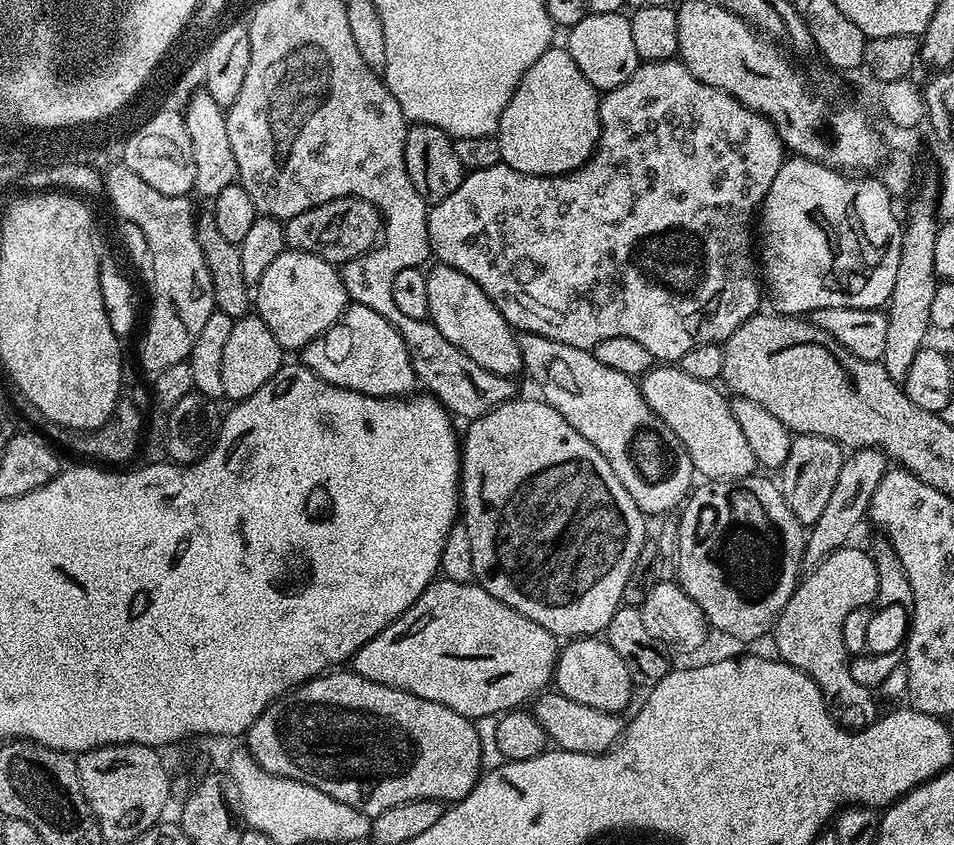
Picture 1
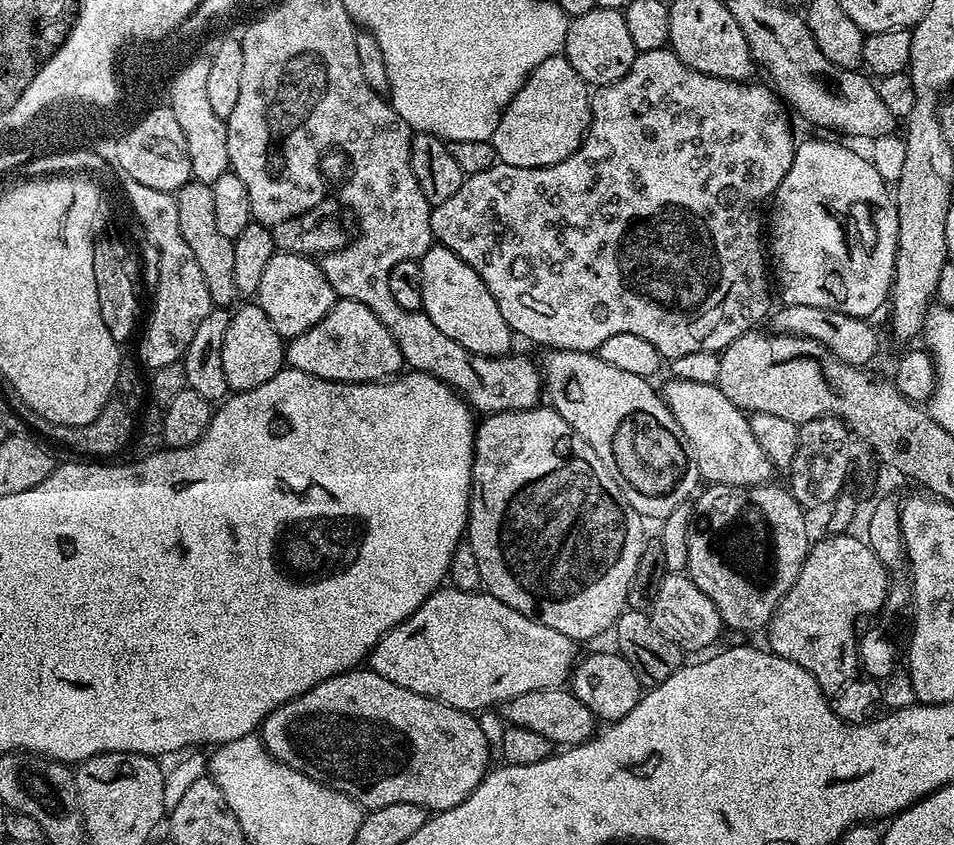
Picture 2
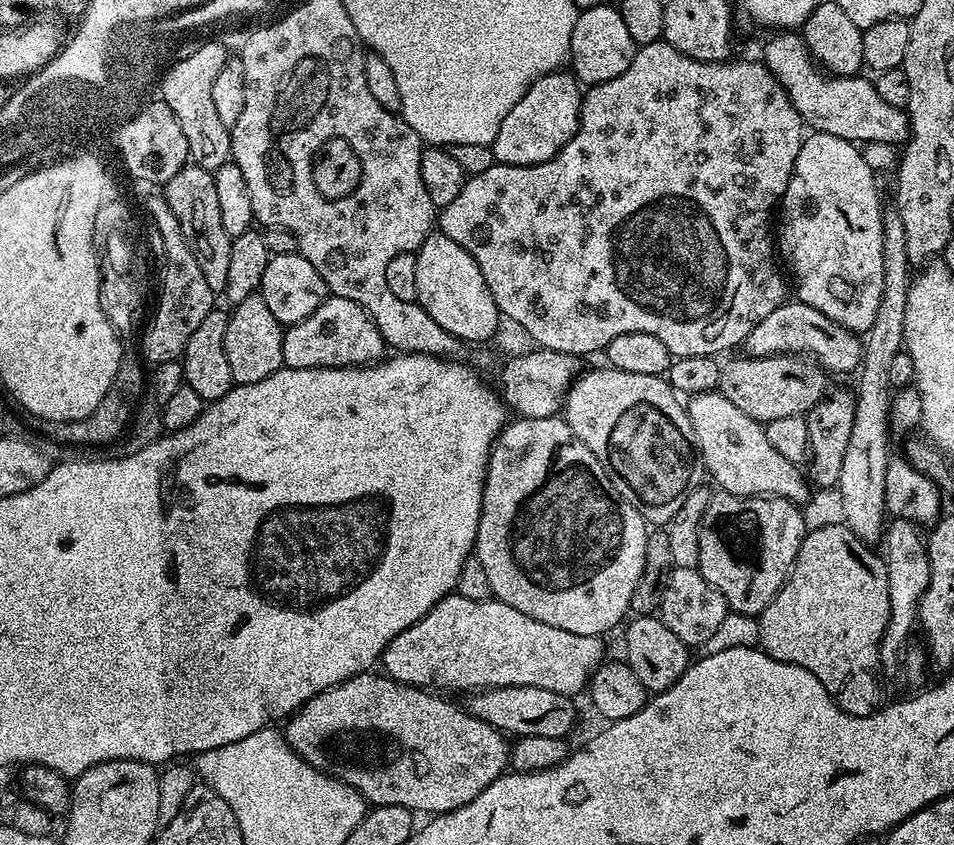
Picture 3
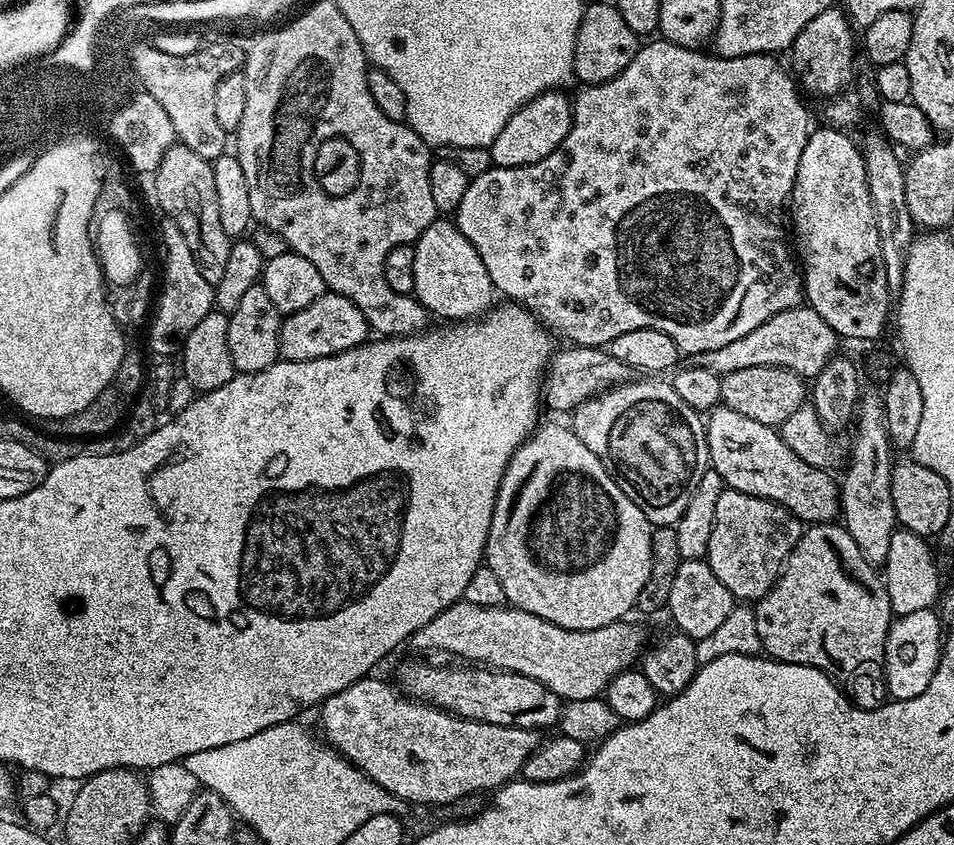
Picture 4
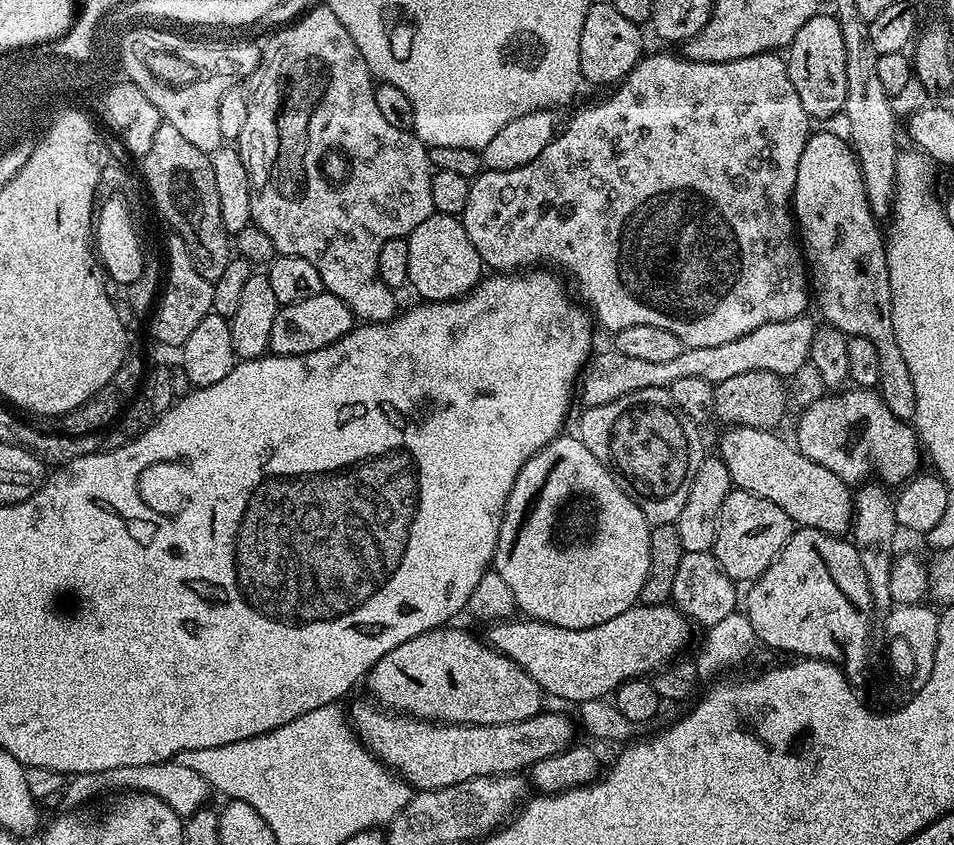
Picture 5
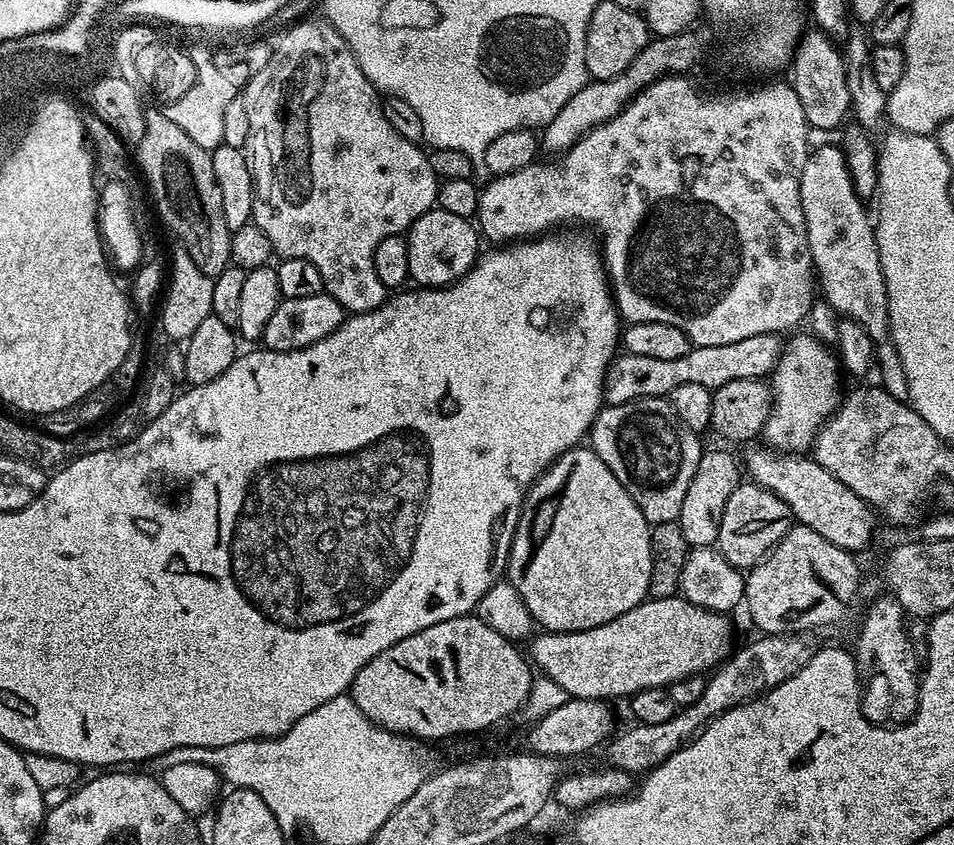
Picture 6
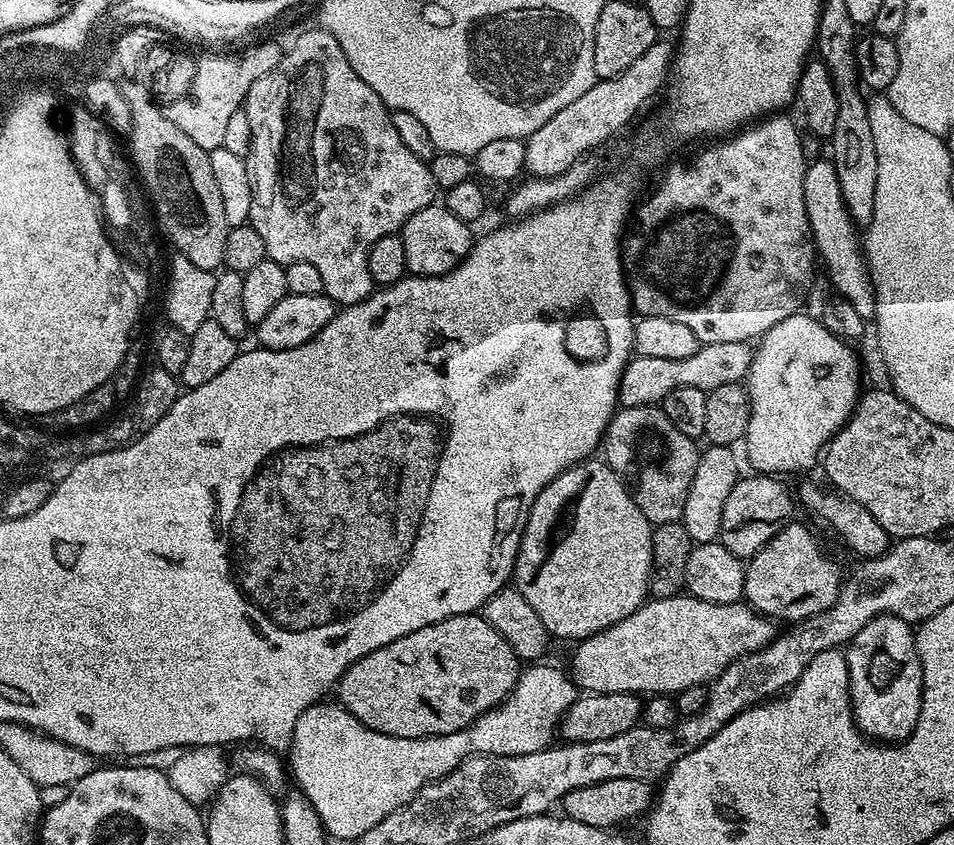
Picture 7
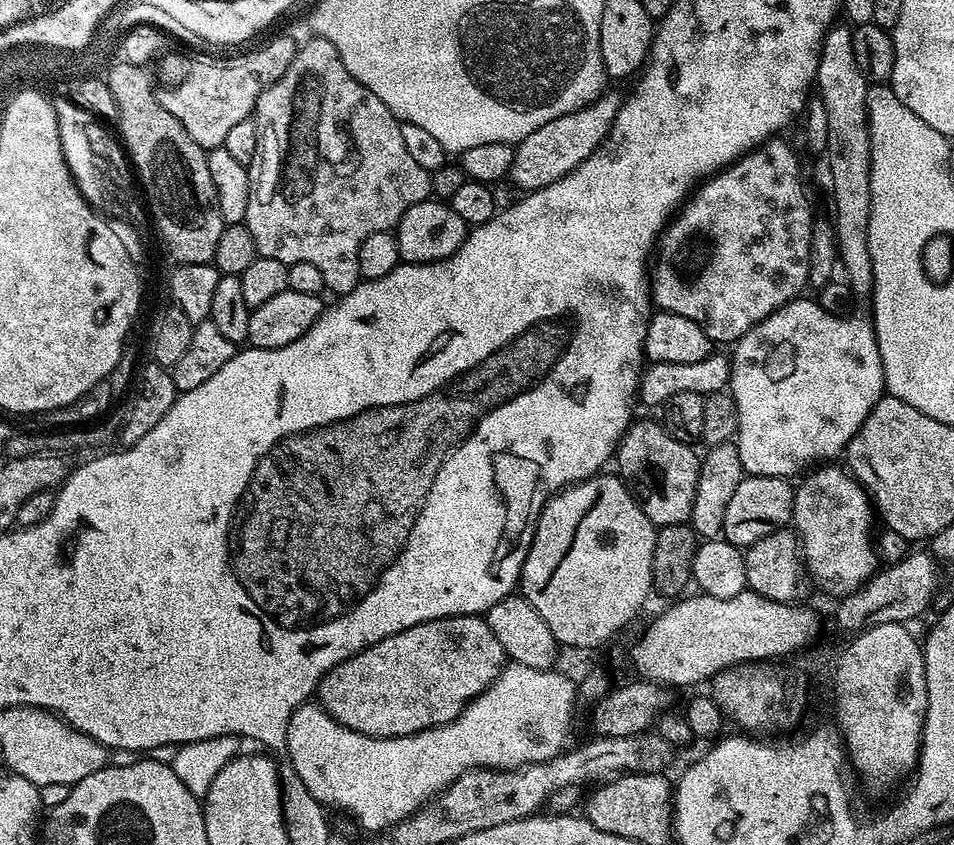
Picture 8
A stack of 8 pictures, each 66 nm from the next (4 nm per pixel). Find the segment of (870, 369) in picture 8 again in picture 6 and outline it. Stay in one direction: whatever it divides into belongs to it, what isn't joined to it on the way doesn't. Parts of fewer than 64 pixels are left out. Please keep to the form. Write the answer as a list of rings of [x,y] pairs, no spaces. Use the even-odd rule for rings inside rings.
[[[811,334],[805,336],[793,335],[792,341],[787,341],[783,349],[780,361],[770,373],[770,387],[772,390],[772,409],[768,415],[768,421],[764,423],[762,431],[762,440],[767,447],[777,450],[781,453],[804,454],[813,447],[816,433],[822,421],[829,414],[835,413],[841,399],[840,376],[842,377],[842,368],[838,363],[837,357],[832,356],[827,347],[821,344]]]

